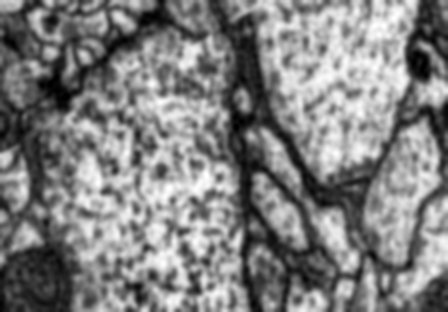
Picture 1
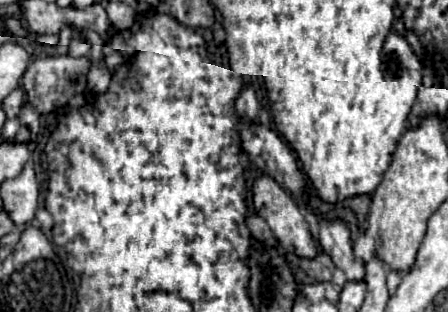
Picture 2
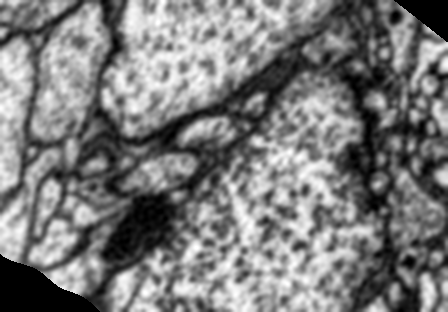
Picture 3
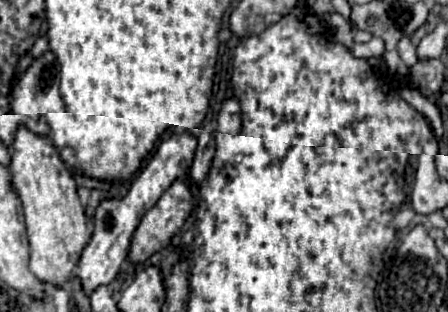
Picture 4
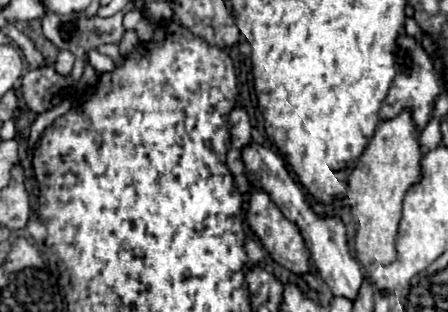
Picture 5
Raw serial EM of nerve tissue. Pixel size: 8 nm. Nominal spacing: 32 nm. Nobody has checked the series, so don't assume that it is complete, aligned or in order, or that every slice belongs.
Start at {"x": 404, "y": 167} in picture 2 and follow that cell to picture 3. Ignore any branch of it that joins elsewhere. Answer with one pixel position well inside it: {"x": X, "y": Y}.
{"x": 68, "y": 65}

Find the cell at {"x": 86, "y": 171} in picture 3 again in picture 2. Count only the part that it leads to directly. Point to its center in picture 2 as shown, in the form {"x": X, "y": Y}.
{"x": 335, "y": 237}

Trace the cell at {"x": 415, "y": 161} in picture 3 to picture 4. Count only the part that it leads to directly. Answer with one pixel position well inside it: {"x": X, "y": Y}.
{"x": 406, "y": 51}

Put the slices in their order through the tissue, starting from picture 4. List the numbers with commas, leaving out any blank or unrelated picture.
4, 5, 1, 2, 3

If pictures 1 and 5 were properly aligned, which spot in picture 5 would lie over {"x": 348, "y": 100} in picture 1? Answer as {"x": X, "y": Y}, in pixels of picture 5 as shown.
{"x": 331, "y": 93}

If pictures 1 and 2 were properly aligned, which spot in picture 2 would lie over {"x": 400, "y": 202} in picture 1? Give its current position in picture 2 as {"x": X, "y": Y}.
{"x": 406, "y": 211}

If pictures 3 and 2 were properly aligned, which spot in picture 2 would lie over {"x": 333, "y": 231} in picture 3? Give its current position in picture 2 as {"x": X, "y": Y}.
{"x": 107, "y": 150}

